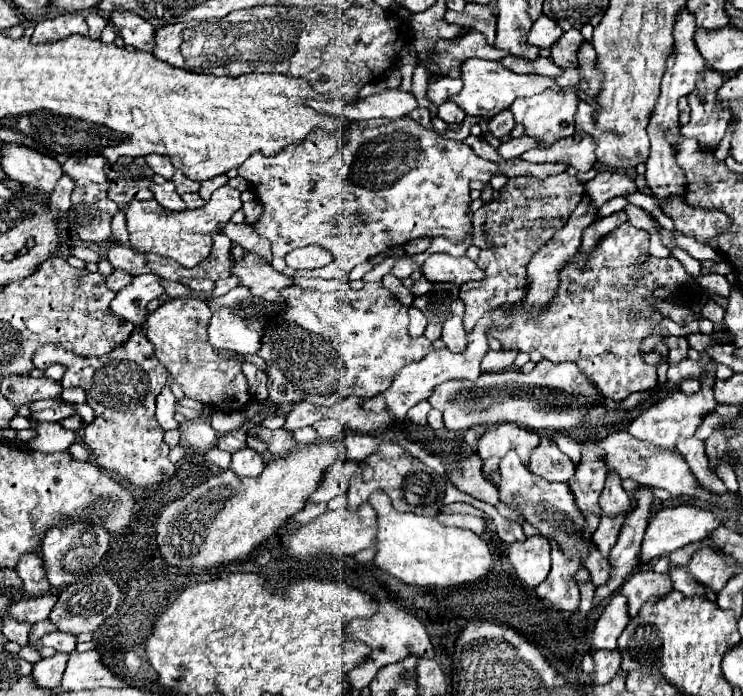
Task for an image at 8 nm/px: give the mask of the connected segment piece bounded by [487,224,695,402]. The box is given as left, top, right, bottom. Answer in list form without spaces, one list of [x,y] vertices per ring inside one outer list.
[[[623,224],[615,230],[611,230],[607,236],[603,236],[603,240],[599,240],[599,244],[595,246],[593,252],[577,254],[571,258],[571,262],[567,262],[561,268],[559,288],[557,288],[553,300],[537,316],[531,314],[527,310],[527,306],[523,306],[523,304],[503,304],[491,312],[493,328],[489,328],[487,334],[497,338],[501,342],[501,346],[505,346],[505,348],[515,346],[521,352],[539,350],[543,354],[543,358],[551,360],[553,364],[575,362],[577,368],[593,382],[599,396],[603,396],[603,398],[613,398],[613,400],[621,402],[633,392],[651,390],[653,386],[657,386],[657,370],[643,362],[639,344],[645,336],[649,336],[653,332],[661,332],[661,328],[657,324],[659,324],[659,320],[663,320],[663,316],[651,308],[649,300],[655,298],[653,290],[659,286],[667,286],[671,292],[679,292],[683,288],[683,294],[685,294],[685,292],[693,290],[695,280],[691,278],[691,274],[685,272],[685,268],[681,266],[681,262],[677,258],[659,260],[659,258],[651,256],[651,262],[647,264],[647,268],[641,268],[637,264],[637,258],[639,258],[639,254],[643,254],[647,250],[649,250],[649,233],[647,231],[639,230],[629,224]]]

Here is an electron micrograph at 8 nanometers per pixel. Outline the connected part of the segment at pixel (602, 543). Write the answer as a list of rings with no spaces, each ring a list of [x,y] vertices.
[[[605,512],[601,514],[601,520],[599,520],[599,528],[595,530],[593,534],[593,540],[597,544],[599,550],[603,550],[605,554],[609,554],[609,550],[615,546],[617,542],[617,536],[619,536],[619,530],[625,522],[625,516],[615,516],[615,518],[609,518]]]

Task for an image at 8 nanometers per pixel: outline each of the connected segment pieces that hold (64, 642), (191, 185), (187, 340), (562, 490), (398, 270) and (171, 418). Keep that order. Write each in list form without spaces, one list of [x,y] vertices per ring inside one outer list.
[[[51,632],[47,636],[43,636],[41,640],[37,640],[35,644],[29,644],[29,646],[35,646],[35,648],[41,648],[41,646],[51,646],[55,648],[57,652],[73,652],[75,650],[75,644],[77,644],[77,636],[71,636],[71,634],[63,634],[63,632]]]
[[[175,172],[173,178],[171,178],[171,182],[175,184],[175,188],[177,188],[179,194],[185,194],[185,192],[197,192],[199,186],[201,186],[201,184],[195,182],[195,180],[187,180],[181,172]]]
[[[177,298],[167,300],[165,304],[161,304],[161,308],[147,314],[141,332],[155,344],[155,356],[183,388],[187,398],[199,400],[207,406],[215,406],[217,410],[243,410],[253,400],[247,388],[247,378],[241,370],[245,358],[227,358],[209,344],[209,320],[211,310],[207,302],[199,298]]]
[[[507,452],[505,458],[501,460],[501,486],[499,486],[499,498],[505,504],[511,504],[511,508],[519,508],[519,512],[523,512],[523,516],[527,516],[527,522],[535,528],[541,530],[541,534],[545,538],[555,538],[559,540],[559,546],[563,548],[563,552],[567,552],[567,556],[579,556],[583,558],[587,554],[587,548],[595,548],[595,544],[583,542],[579,532],[583,526],[583,516],[579,512],[579,508],[575,506],[575,500],[571,498],[571,490],[567,488],[567,484],[557,484],[557,482],[547,482],[541,476],[531,474],[523,462],[519,460],[517,452]]]
[[[405,256],[405,258],[401,258],[401,260],[397,260],[397,262],[395,262],[395,266],[393,266],[391,274],[395,274],[399,280],[403,280],[403,278],[409,278],[409,274],[411,274],[413,270],[417,270],[417,268],[419,268],[419,264]]]
[[[165,386],[161,390],[161,394],[157,396],[157,420],[165,428],[165,431],[179,428],[179,424],[175,420],[175,404],[177,404],[177,400],[175,400],[171,388]]]

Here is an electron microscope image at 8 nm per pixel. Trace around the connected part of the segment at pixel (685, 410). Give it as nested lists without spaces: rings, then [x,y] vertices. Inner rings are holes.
[[[705,376],[701,378],[701,388],[695,394],[683,394],[679,390],[669,392],[665,398],[661,398],[659,402],[655,402],[653,406],[649,406],[647,410],[643,410],[631,424],[629,424],[629,434],[637,440],[645,440],[645,442],[657,442],[657,446],[663,448],[671,448],[675,446],[677,438],[689,438],[695,434],[697,426],[703,422],[703,418],[711,412],[715,412],[715,408],[719,406],[713,398],[713,384],[715,384],[715,376]]]

